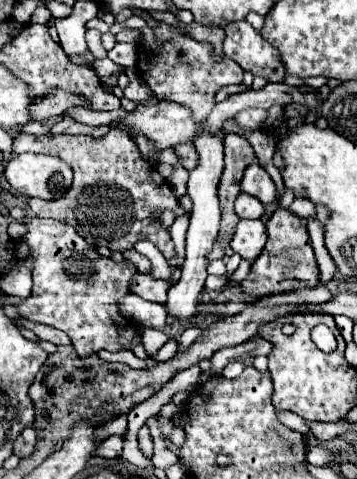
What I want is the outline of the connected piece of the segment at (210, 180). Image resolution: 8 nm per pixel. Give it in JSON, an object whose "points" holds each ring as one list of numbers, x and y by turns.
{"points":[[204,131,204,135,200,135,200,139,192,141,196,151,198,151,198,167,190,173,188,179,188,196,192,199,194,207,192,207,192,215,190,215,190,227,186,233,186,259,184,259,184,267,182,267,182,279,178,281,178,285,168,289,168,301,166,307,168,311,176,317,176,319,192,319,196,315,196,307,198,307,198,295,204,289,204,281,206,281,206,267,208,267,208,259,206,255,210,253,216,235,218,235,218,227,220,227,220,205,218,205,218,181,224,169,224,145,222,145,222,133,218,131,216,135,208,135,208,131]]}

